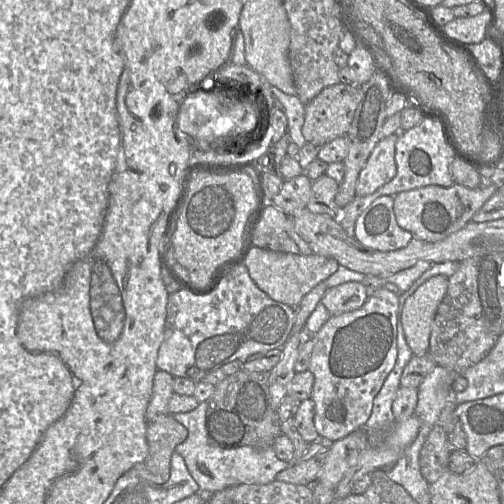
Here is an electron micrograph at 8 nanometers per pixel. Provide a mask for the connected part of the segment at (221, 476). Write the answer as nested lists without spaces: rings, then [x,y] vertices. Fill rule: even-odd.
[[[207,401],[199,402],[198,406],[189,412],[172,414],[174,419],[188,431],[187,438],[175,447],[175,452],[181,455],[186,467],[199,486],[199,493],[213,494],[227,487],[239,484],[269,484],[276,480],[276,475],[297,462],[282,461],[276,454],[273,445],[268,448],[256,449],[251,446],[240,448],[222,448],[211,444],[206,428]],[[205,466],[207,472],[201,472]]]

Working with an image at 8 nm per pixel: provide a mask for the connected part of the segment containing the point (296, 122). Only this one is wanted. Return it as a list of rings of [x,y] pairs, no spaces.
[[[271,86],[271,92],[280,102],[287,117],[287,135],[290,141],[299,148],[303,147],[306,140],[302,134],[302,127],[305,118],[305,105],[297,95],[289,95],[275,86]]]

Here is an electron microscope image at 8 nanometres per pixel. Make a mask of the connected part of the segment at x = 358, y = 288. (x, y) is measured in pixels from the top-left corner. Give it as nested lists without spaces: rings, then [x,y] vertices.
[[[346,282],[329,288],[321,299],[330,315],[357,310],[368,299],[367,291],[361,282]]]

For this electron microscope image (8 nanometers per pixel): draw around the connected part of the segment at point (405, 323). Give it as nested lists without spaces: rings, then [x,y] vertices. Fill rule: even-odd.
[[[444,275],[429,278],[404,303],[401,323],[415,356],[428,353],[432,323],[447,292],[448,279]]]

